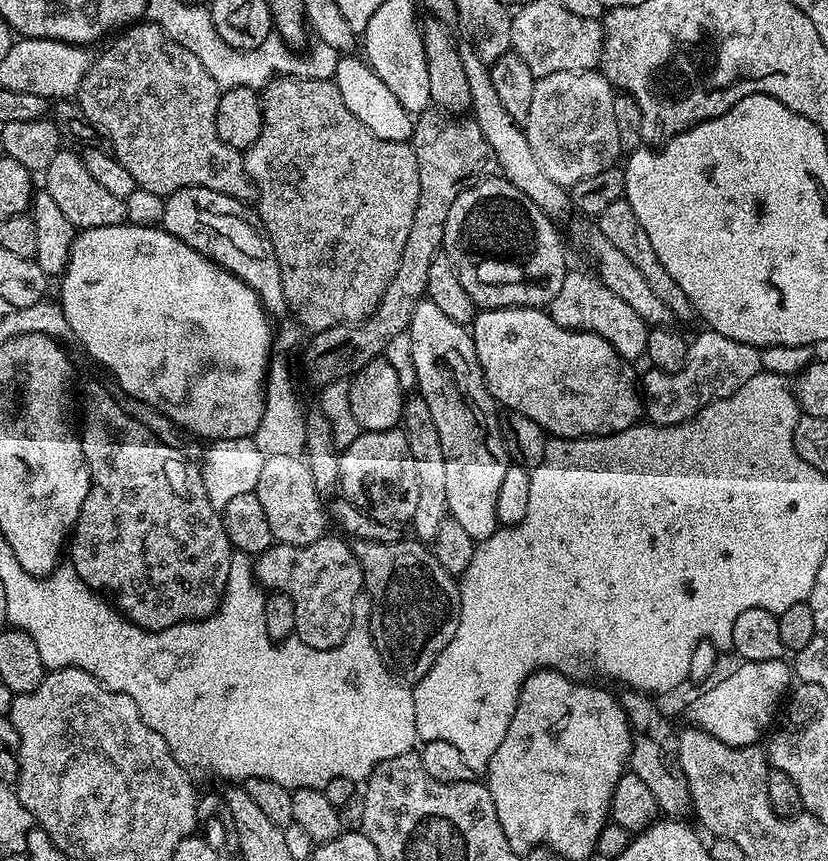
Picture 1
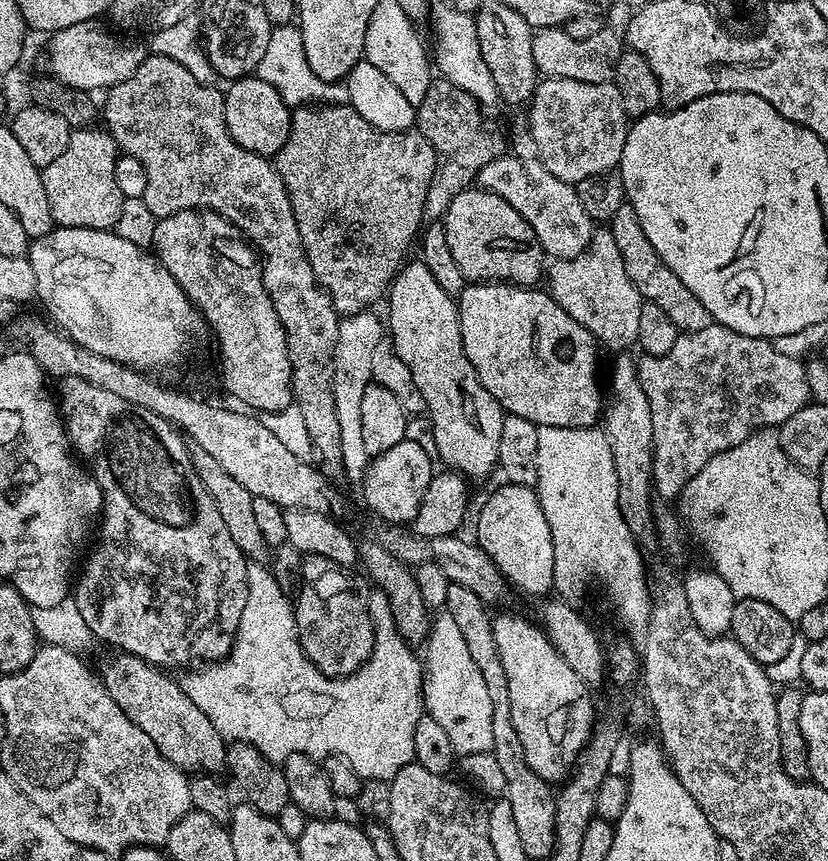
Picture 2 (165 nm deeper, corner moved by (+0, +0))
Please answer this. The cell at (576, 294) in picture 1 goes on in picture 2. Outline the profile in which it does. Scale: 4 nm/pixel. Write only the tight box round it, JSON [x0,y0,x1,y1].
[546,226,645,354]

